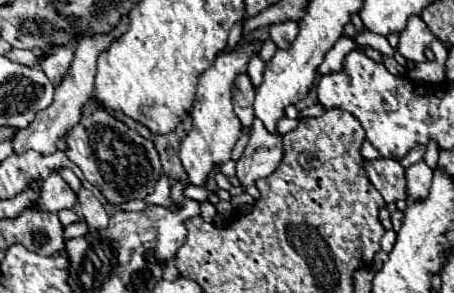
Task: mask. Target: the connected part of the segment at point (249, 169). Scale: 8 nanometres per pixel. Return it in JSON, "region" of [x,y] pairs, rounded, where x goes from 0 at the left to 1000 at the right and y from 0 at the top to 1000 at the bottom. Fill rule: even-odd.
{"region":[[[559,403],[546,498],[520,553],[520,608],[529,614],[533,642],[559,628],[573,608],[595,601],[595,587],[612,573],[621,532],[621,464],[608,451],[590,451],[581,423],[568,403]]]}

